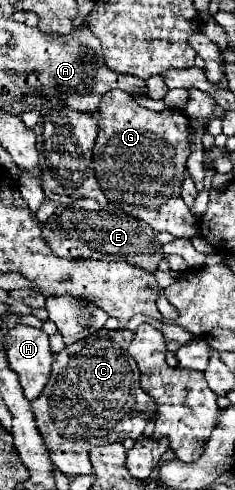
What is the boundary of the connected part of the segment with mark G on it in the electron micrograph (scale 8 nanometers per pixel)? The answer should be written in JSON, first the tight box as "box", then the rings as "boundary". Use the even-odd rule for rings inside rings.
{"box":[93,90,199,238],"boundary":[[[111,90],[105,94],[101,102],[99,114],[99,136],[93,148],[93,166],[99,180],[101,190],[109,198],[111,204],[119,206],[121,210],[129,210],[135,218],[141,218],[157,232],[169,232],[175,238],[193,238],[199,234],[197,218],[185,206],[181,198],[181,182],[185,178],[185,162],[189,156],[189,120],[177,110],[163,110],[161,114],[151,112],[139,106],[129,94],[123,90]]]}

